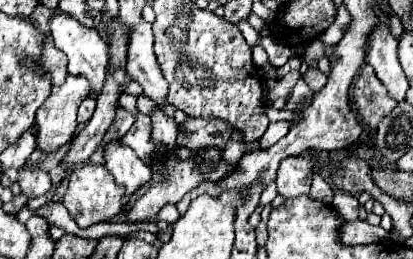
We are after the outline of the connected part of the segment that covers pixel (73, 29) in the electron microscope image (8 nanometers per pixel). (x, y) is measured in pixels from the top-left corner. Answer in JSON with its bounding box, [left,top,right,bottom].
[49,16,109,100]

